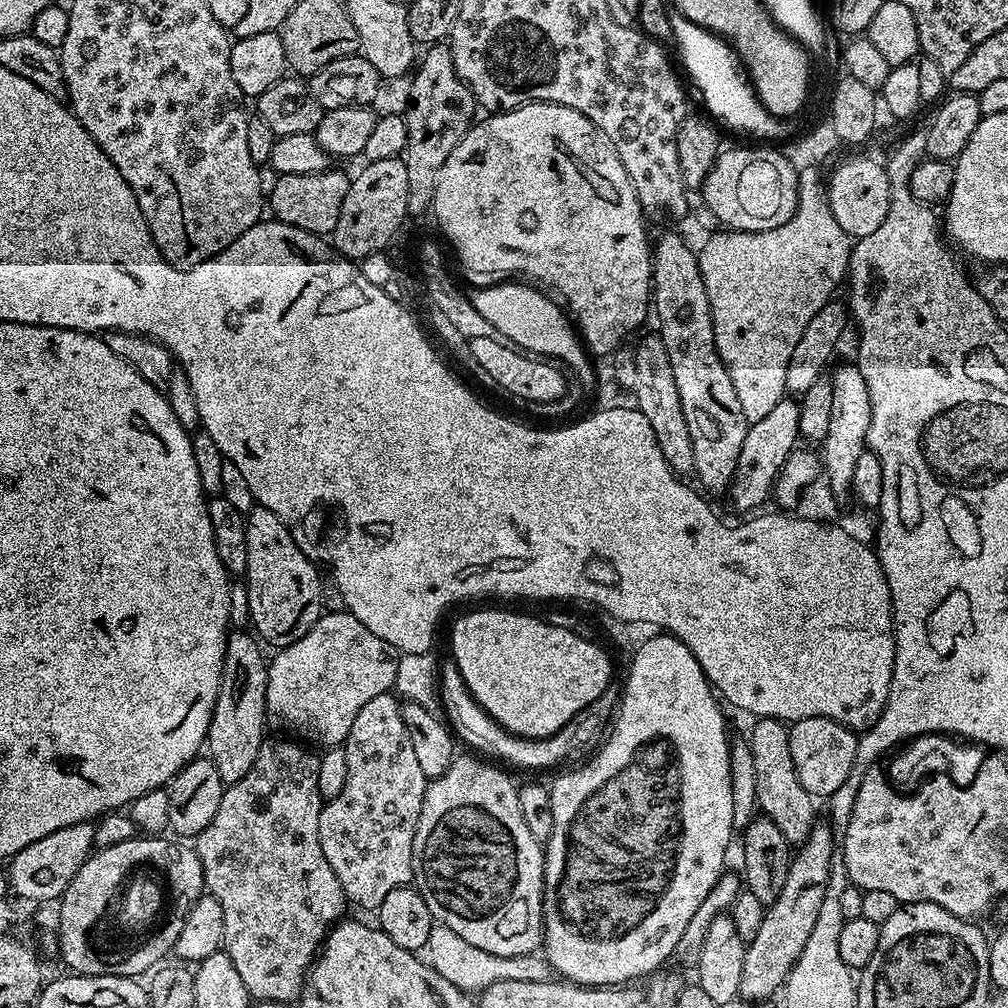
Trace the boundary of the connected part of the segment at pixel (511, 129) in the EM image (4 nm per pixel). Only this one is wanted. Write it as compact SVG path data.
M523 104L520 108L512 108L508 112L488 114L483 118L485 120L477 119L475 123L473 123L472 127L468 129L468 133L458 142L458 146L454 146L454 150L450 150L450 158L446 158L446 162L442 162L442 170L438 173L438 190L434 190L434 198L432 199L431 215L436 215L436 220L440 223L440 228L444 231L445 238L452 243L452 248L456 251L457 258L460 259L466 267L474 272L517 272L517 274L520 275L517 277L527 278L529 281L541 280L542 283L549 284L554 291L561 292L561 294L564 295L565 301L563 300L563 303L566 305L566 308L566 303L568 303L569 309L567 308L567 311L574 317L575 327L578 329L587 351L595 354L597 357L599 357L598 355L604 356L607 352L614 351L615 348L647 318L648 312L650 316L650 301L654 296L654 285L652 282L652 253L654 248L650 243L650 236L648 240L648 228L644 225L644 223L646 223L644 209L641 208L638 202L638 194L630 182L630 174L626 174L626 166L622 166L622 162L618 158L618 154L614 150L610 138L606 138L606 134L602 130L598 130L598 126L594 126L594 122L590 122L590 118L578 114L578 110L574 110L570 106L562 106L561 104Z

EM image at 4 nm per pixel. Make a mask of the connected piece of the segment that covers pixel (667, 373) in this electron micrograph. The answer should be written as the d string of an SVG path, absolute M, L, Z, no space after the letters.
M652 334L639 344L634 368L636 374L632 391L637 397L637 408L649 419L658 446L662 448L663 457L677 475L686 476L693 473L693 443L690 442L689 430L683 417L674 370L671 369L670 358L659 335Z

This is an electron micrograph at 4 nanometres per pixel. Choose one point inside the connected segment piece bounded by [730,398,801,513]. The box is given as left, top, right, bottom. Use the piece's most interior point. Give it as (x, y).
(772, 439)

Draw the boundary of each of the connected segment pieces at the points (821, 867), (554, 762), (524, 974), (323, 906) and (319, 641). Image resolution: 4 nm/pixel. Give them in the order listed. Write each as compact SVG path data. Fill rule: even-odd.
M831 823L813 824L810 834L803 844L795 849L790 870L786 874L786 886L774 903L764 909L762 927L758 934L747 941L742 962L742 986L739 999L764 1000L781 991L784 980L790 974L794 962L806 946L806 938L814 931L814 922L818 922L818 910L822 907L822 898L826 898L826 882L832 873L832 861L838 852L838 840L834 837Z
M445 658L445 660L439 661L438 687L443 715L454 733L455 739L463 747L464 744L468 747L465 749L471 750L489 761L499 762L509 769L529 768L532 772L544 772L547 768L557 767L556 769L559 769L569 762L583 761L589 754L595 753L605 739L606 729L613 719L622 695L621 689L616 686L602 690L600 697L594 702L590 702L590 706L583 708L573 720L566 722L566 726L562 726L562 730L535 740L514 734L501 726L497 720L490 718L490 714L486 714L484 707L470 694L455 660ZM567 760L572 761L567 762ZM559 764L564 765L559 766Z
M436 924L430 930L430 938L421 946L418 953L420 961L442 974L448 982L458 986L469 994L478 994L486 986L502 980L529 980L530 982L546 982L553 979L552 967L543 954L530 956L495 956L486 950L478 950L478 946L470 946L466 938L454 934L444 924Z
M265 739L263 746L258 750L258 758L254 758L254 766L250 766L250 774L225 787L222 802L218 802L218 810L214 814L214 822L210 822L206 830L202 830L194 837L194 847L202 862L207 895L218 898L218 903L222 906L222 930L224 931L222 951L230 958L230 962L234 962L234 970L238 970L242 982L246 982L249 997L253 1001L277 1000L282 1006L287 1005L287 1000L295 1001L299 997L300 991L304 989L304 977L307 976L308 969L312 967L321 951L325 936L332 929L333 924L345 915L344 908L346 909L342 882L338 882L334 870L330 870L330 862L326 862L326 854L322 854L322 842L318 838L318 818L322 807L322 797L318 790L320 756L312 753L315 751L311 747L295 739L284 739L288 740Z
M347 610L324 612L298 642L290 642L290 646L279 649L275 655L268 660L268 720L312 746L343 745L350 726L354 726L354 718L358 718L358 710L370 698L393 691L400 661L390 642L370 634Z

